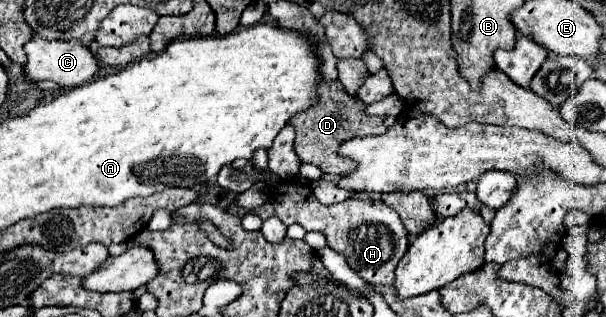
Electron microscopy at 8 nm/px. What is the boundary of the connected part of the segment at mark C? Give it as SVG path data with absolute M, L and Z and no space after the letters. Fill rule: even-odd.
M34 35L24 45L24 51L28 57L28 61L24 65L24 77L30 81L48 81L50 79L62 87L78 87L82 83L88 83L98 69L98 63L96 63L94 55L90 53L90 49L84 47L76 39L74 41L48 41L48 39Z

